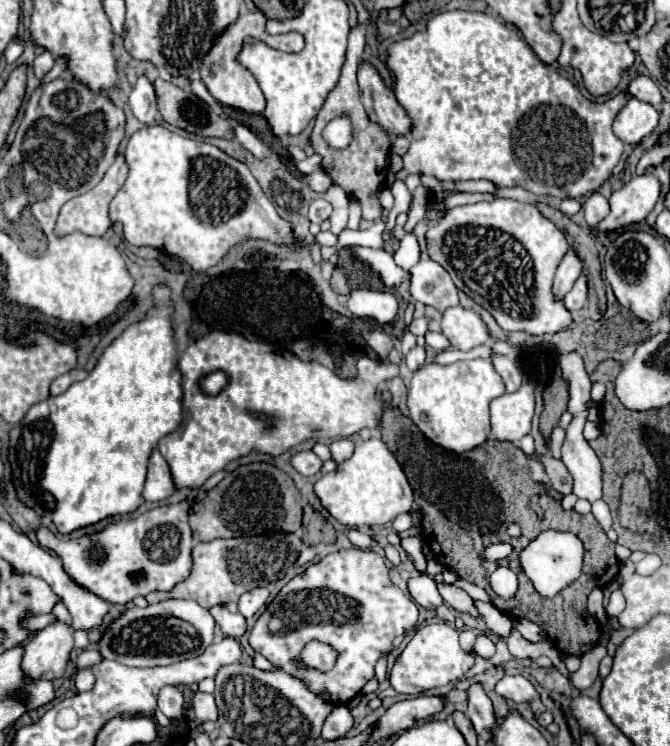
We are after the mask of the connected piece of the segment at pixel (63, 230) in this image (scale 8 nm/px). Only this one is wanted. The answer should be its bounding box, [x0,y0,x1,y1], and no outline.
[56,154,128,236]

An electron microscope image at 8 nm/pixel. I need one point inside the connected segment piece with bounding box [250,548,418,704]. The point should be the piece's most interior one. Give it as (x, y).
(346, 600)

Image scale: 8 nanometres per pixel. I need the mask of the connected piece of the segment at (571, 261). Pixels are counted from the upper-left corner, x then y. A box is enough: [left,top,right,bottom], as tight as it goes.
[554,248,582,298]

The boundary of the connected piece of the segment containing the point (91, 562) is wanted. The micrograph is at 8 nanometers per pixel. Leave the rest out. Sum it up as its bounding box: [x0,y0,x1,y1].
[36,502,194,604]

